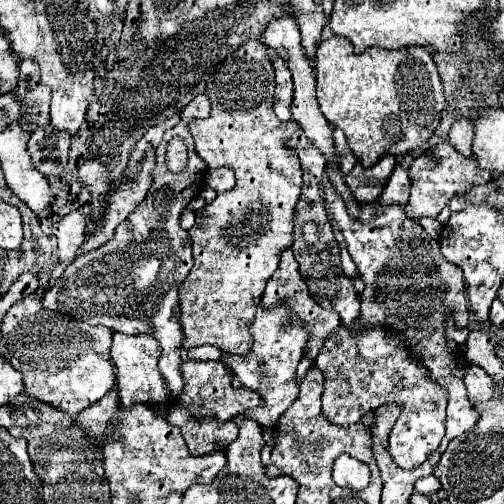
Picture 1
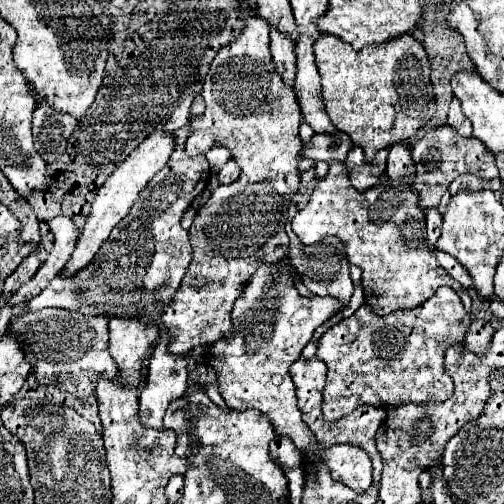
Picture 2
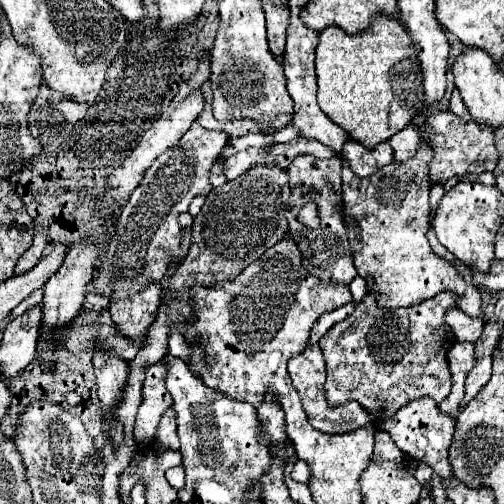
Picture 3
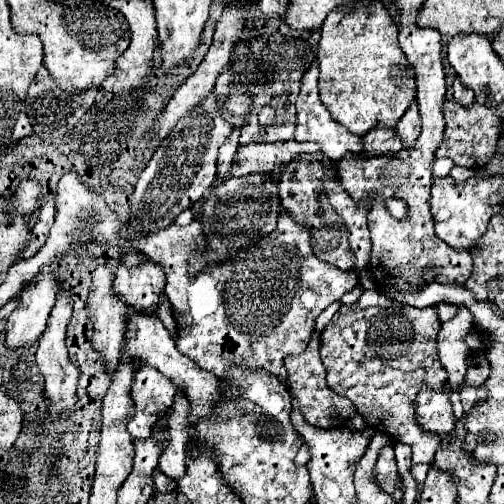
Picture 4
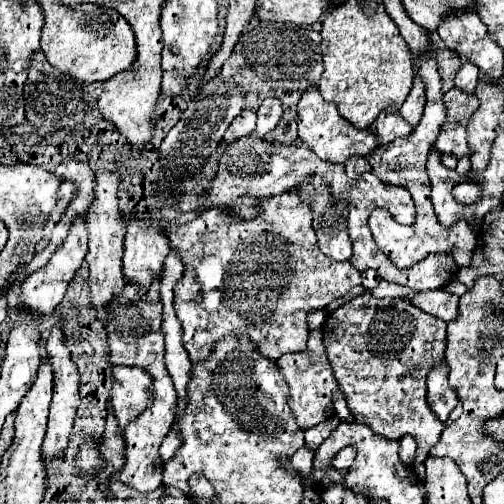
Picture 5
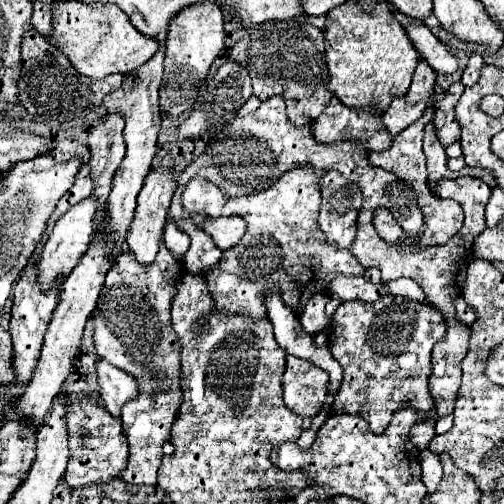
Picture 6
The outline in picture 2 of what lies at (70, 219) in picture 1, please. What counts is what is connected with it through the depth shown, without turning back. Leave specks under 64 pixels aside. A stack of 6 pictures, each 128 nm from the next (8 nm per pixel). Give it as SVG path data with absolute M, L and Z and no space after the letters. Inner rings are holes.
M58 216L52 220L50 230L54 234L54 248L48 256L48 260L38 268L38 272L20 286L18 292L14 292L8 298L10 306L18 306L18 304L26 304L32 296L38 296L42 288L46 288L46 284L60 274L60 270L64 268L64 264L70 260L70 254L74 252L74 244L78 240L78 228L76 224L66 218L66 216Z

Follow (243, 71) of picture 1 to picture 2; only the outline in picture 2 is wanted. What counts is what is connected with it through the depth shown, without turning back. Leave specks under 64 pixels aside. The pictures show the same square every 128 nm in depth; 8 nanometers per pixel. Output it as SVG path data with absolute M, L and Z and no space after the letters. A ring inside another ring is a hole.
M242 8L242 30L234 38L234 42L222 46L216 58L210 64L210 72L206 74L202 96L206 102L206 112L202 116L192 116L190 126L192 134L186 142L186 154L208 152L212 144L226 146L232 152L232 158L242 168L240 178L230 186L218 186L208 202L198 210L188 234L194 248L192 262L188 272L184 274L180 288L174 298L164 304L162 324L170 334L168 352L186 354L196 346L212 344L222 336L232 334L230 310L236 298L242 292L242 286L248 282L248 276L262 262L276 262L288 256L288 234L286 234L286 214L288 204L296 190L300 188L298 176L298 152L300 152L300 108L296 102L296 94L292 88L286 88L280 74L272 64L272 56L268 50L268 22L260 18L252 8Z

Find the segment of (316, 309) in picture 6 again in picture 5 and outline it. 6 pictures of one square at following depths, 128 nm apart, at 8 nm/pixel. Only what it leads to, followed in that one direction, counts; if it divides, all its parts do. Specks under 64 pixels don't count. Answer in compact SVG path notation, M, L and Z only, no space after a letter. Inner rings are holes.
M312 310L306 316L306 322L308 322L310 330L320 330L324 326L324 320L326 320L326 312L324 310Z

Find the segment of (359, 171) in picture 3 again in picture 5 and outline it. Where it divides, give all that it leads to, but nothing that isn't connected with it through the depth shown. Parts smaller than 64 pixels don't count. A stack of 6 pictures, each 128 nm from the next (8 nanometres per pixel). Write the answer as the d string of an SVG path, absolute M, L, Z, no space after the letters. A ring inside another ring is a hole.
M390 110L380 112L380 116L374 120L370 128L374 134L378 134L380 144L390 144L394 138L408 136L408 132L412 132L412 124L408 124L398 112Z

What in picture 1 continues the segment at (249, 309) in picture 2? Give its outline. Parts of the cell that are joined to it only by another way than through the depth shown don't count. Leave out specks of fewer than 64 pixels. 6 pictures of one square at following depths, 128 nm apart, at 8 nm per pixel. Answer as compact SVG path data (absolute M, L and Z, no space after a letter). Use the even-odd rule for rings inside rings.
M258 302L254 320L248 322L248 332L252 336L250 352L244 356L224 352L222 356L222 364L230 368L232 376L238 378L244 388L260 394L262 406L246 410L246 416L254 418L262 426L274 426L298 396L296 366L304 356L304 346L308 342L308 324L292 322L290 316L292 310L286 302L276 304L274 308L264 308L262 302ZM340 454L332 466L332 478L338 486L364 490L370 482L370 468L368 464L352 458L350 454Z

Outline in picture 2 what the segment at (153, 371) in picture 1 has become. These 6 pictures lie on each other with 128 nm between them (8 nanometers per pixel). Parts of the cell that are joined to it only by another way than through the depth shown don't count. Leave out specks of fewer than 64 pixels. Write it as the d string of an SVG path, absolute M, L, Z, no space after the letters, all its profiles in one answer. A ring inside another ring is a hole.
M110 316L110 354L120 368L118 380L124 384L140 384L140 364L148 346L158 338L158 326L138 318Z

